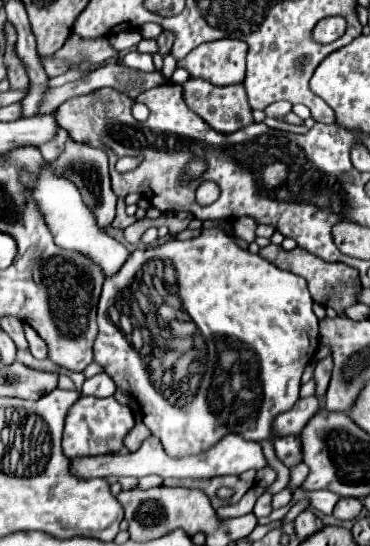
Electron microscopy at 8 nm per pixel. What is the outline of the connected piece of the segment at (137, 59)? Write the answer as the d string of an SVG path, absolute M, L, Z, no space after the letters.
M130 50L128 54L122 56L122 64L134 70L142 70L142 72L154 72L154 64L152 64L152 56L150 54L140 54L136 50Z

